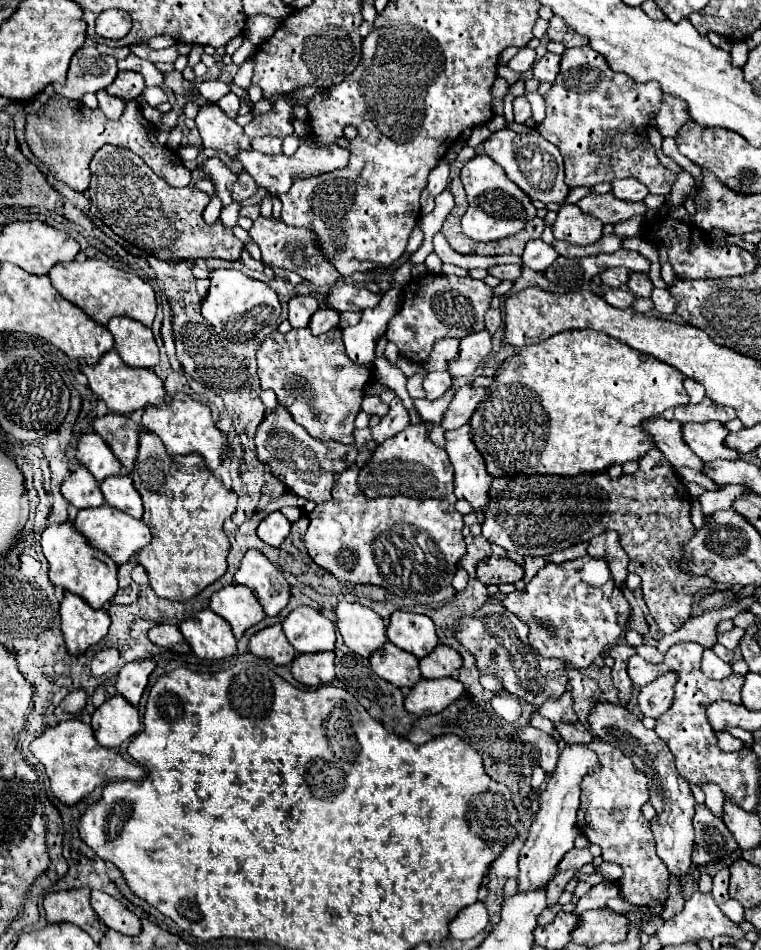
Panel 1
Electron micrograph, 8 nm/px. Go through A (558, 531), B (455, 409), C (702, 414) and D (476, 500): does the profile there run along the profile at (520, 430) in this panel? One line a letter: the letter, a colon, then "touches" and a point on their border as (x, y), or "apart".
A: touches (550, 474)
B: touches (477, 406)
C: touches (674, 406)
D: touches (479, 451)

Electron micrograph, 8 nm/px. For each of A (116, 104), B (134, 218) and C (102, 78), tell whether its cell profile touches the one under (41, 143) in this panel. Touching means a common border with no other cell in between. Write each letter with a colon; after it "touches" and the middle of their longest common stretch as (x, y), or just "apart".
A: touches (121, 114)
B: touches (152, 169)
C: touches (67, 97)

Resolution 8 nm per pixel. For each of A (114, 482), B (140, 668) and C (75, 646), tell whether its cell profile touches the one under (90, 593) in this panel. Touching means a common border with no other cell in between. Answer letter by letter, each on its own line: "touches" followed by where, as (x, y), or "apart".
A: apart
B: apart
C: touches (84, 600)

